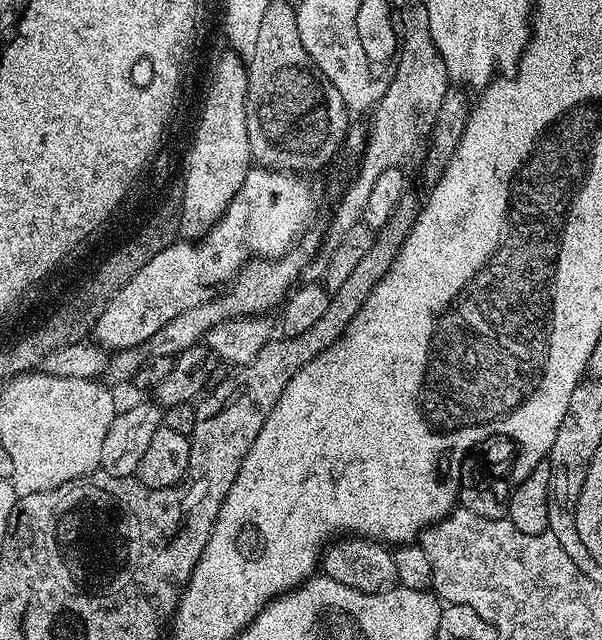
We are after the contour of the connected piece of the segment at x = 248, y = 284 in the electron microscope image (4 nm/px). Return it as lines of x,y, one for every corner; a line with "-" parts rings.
307,234
280,259
251,263
241,278
233,281
225,291
215,295
214,299
204,302
192,310
184,310
184,314
172,318
172,322
168,322
168,326
161,328
149,340
149,355
177,357
178,353
188,350
193,344
199,343
209,328
229,320
231,316
260,316
269,313
269,308
276,307
275,309
277,309
290,295
295,285
299,283
302,271
306,269
306,263
317,252
319,243
320,240
317,235
314,237
313,234

